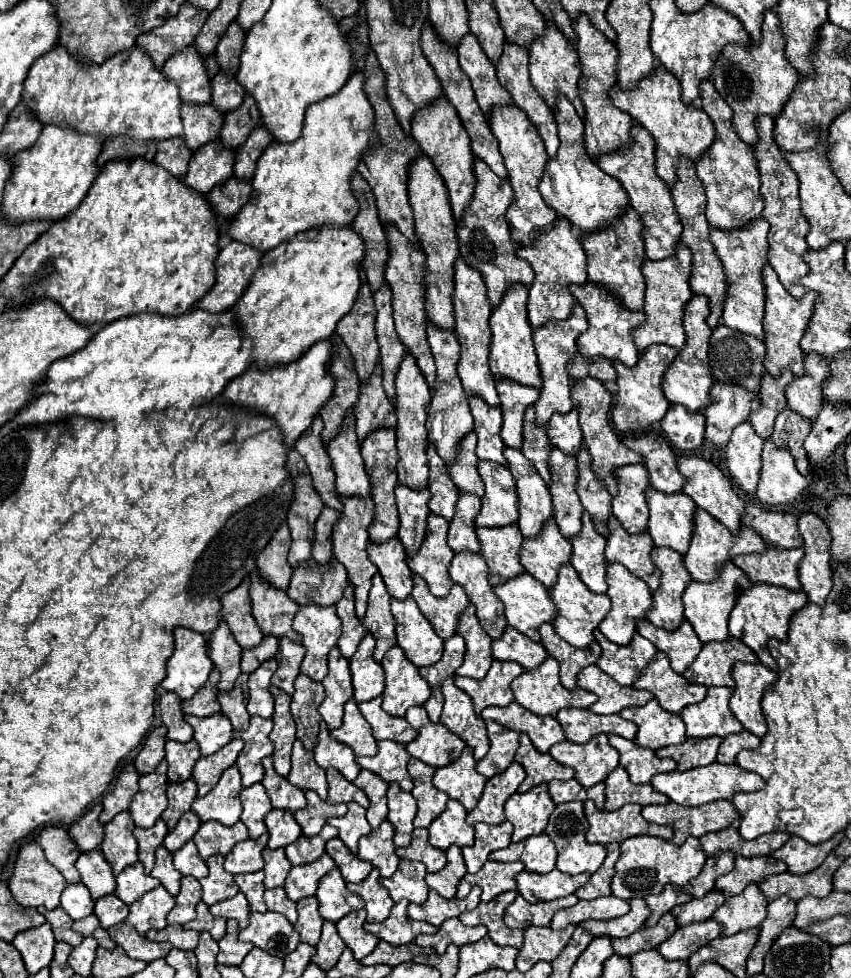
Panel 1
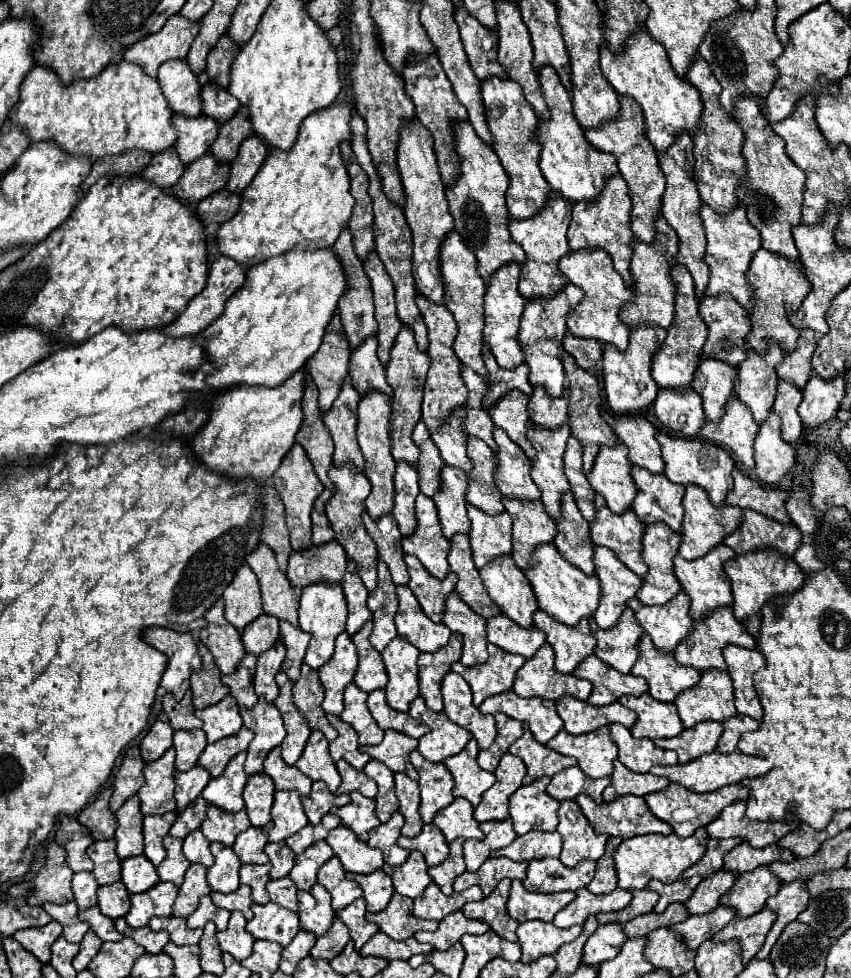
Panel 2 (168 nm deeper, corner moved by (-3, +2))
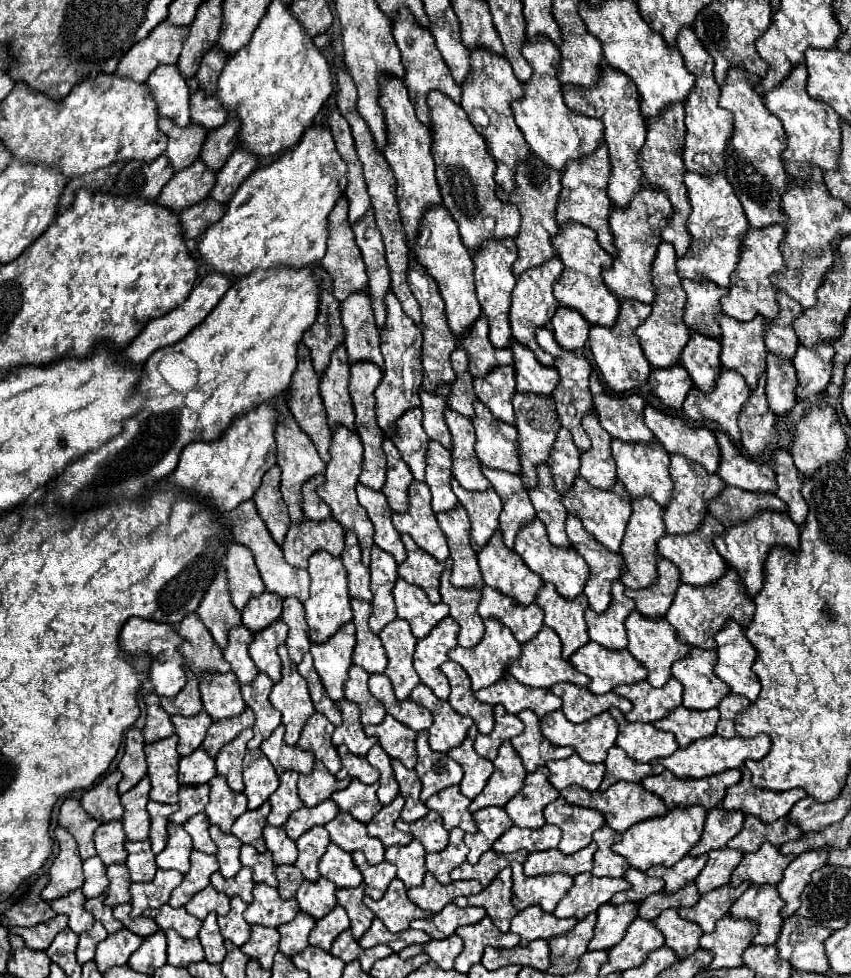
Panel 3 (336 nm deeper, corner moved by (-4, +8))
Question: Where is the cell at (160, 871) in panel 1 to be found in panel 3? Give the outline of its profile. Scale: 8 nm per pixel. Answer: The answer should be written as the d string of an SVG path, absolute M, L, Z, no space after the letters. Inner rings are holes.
M169 823L169 841L165 849L157 855L157 867L159 869L177 869L179 873L189 871L189 855L193 851L191 837L187 831L175 823Z

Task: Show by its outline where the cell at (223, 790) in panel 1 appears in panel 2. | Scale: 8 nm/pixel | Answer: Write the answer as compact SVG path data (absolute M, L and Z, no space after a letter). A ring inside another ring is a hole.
M240 751L238 755L234 755L226 765L224 773L206 785L206 789L202 791L202 797L208 803L214 803L220 809L230 813L244 809L242 791L248 779L244 773L244 759L246 759L246 751Z

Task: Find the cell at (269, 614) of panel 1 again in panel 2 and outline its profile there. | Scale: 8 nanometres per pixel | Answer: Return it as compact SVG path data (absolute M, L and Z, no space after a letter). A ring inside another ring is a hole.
M260 541L258 547L246 557L246 561L260 581L264 613L290 621L292 625L298 625L298 607L302 589L290 585L288 577L278 569L272 549Z

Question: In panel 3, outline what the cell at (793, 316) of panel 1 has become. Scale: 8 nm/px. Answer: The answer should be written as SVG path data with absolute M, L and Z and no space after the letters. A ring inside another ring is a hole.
M771 225L767 229L751 229L743 241L743 251L741 251L741 261L731 275L731 289L729 295L721 299L723 313L737 319L737 321L751 321L757 315L765 317L767 321L779 317L779 303L775 299L777 291L771 285L771 275L773 273L783 273L785 271L785 261L781 255L781 241L785 239L785 227L781 225Z

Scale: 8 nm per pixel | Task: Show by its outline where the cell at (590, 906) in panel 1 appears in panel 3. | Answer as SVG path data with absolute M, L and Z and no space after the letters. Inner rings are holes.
M581 873L575 877L575 883L569 889L569 893L559 901L553 915L559 919L567 917L583 919L589 913L597 911L603 903L609 903L609 899L615 893L627 889L629 885L625 879L611 879L611 877L599 879L593 873Z

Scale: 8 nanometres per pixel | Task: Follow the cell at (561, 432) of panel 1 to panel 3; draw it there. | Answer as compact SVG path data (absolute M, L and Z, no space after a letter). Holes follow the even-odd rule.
M515 339L511 343L511 351L515 355L515 379L519 393L539 393L553 395L555 385L559 385L557 369L549 369L541 365L531 351L519 345Z

